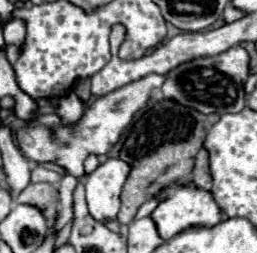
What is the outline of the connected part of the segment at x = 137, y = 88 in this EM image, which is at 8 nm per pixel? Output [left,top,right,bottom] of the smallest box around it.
[16,75,166,177]

